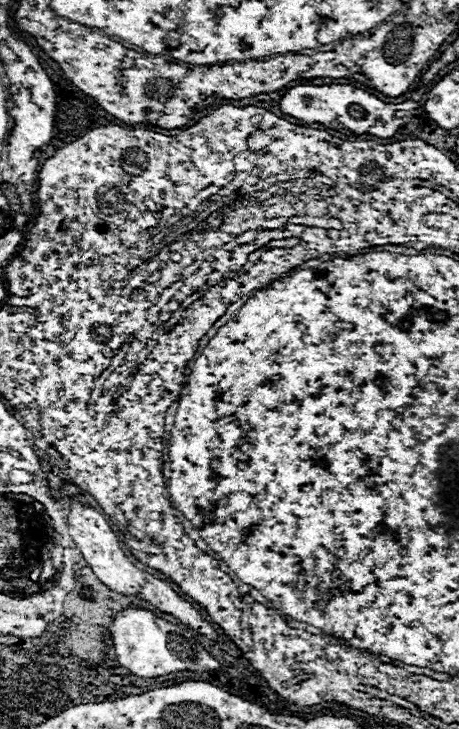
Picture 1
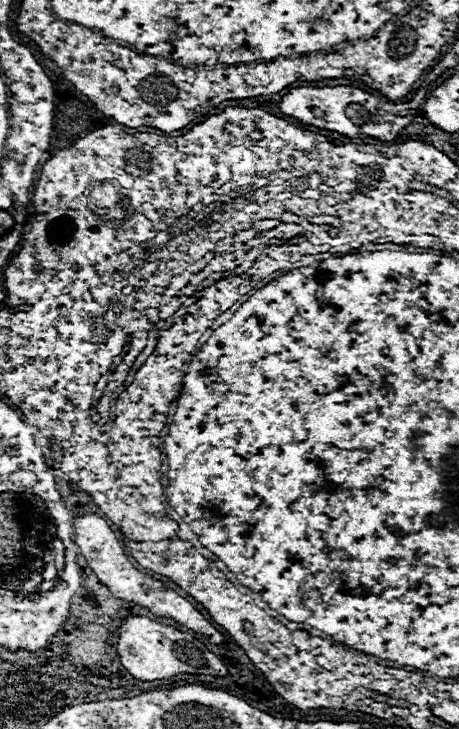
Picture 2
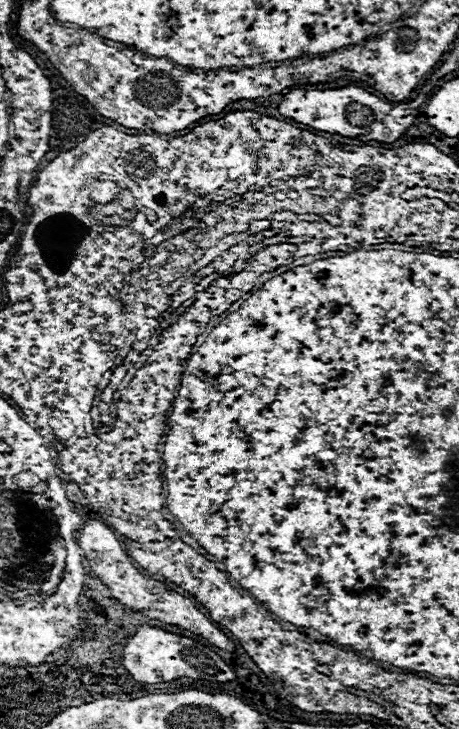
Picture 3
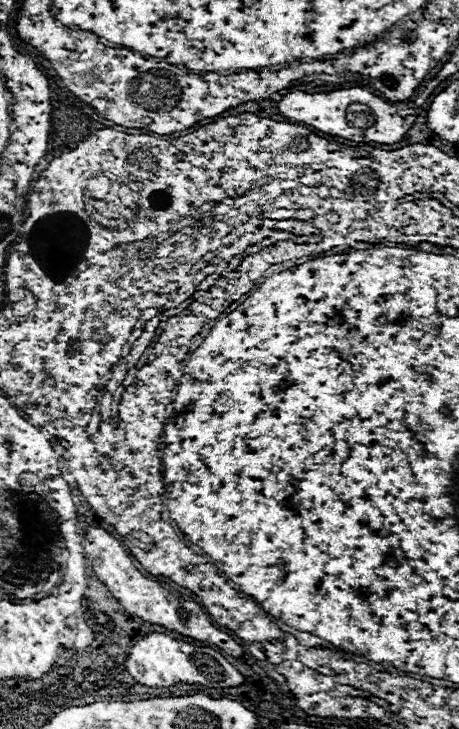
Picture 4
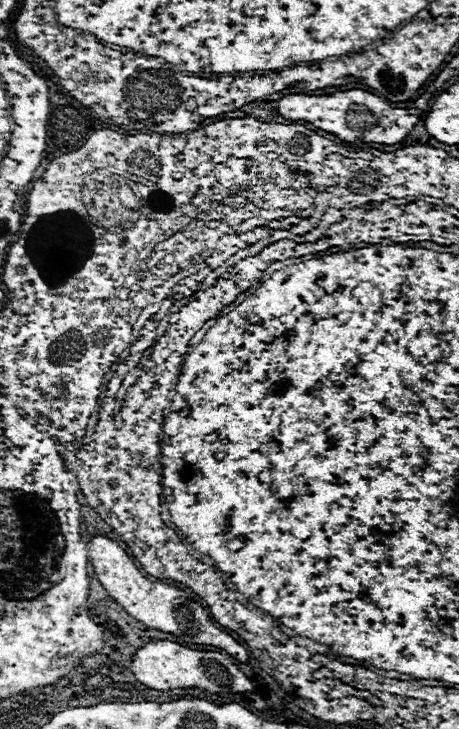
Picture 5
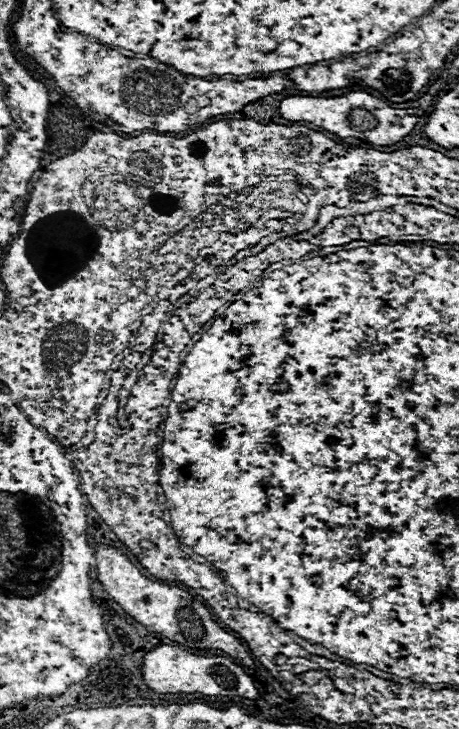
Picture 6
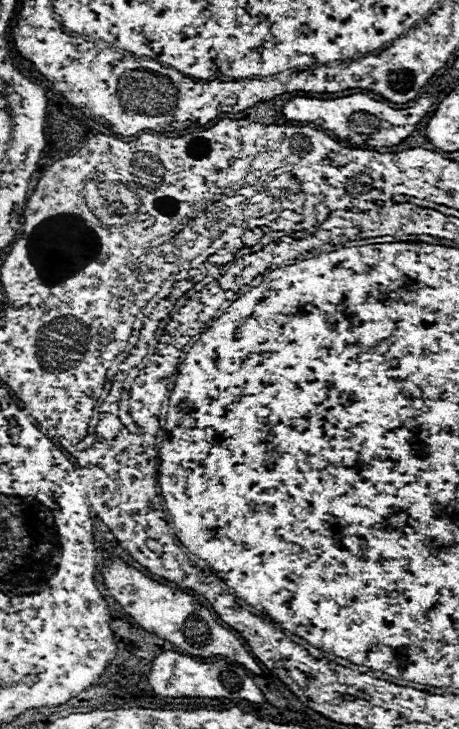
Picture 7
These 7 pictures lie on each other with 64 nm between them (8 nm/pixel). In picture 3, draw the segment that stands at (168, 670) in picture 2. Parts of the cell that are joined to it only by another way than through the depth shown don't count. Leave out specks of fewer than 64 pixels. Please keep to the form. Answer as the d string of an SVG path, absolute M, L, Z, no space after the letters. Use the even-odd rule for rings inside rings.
M140 626L134 636L128 638L124 646L124 668L132 674L132 678L140 684L158 684L170 682L176 678L192 678L192 680L210 680L210 682L232 682L236 680L236 672L208 646L198 644L186 636L178 636L154 626Z

